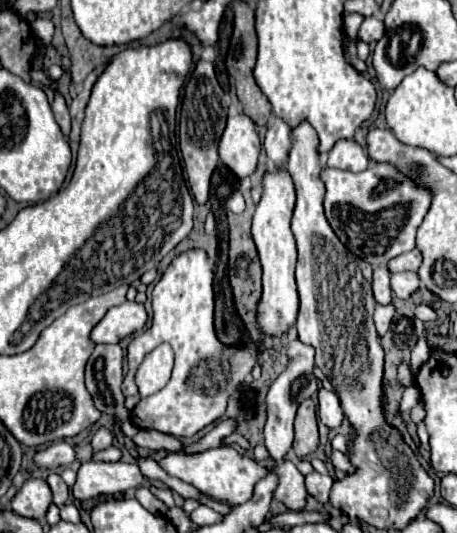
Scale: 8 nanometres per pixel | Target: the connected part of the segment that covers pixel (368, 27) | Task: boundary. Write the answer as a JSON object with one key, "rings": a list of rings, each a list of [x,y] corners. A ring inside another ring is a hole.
{"rings":[[[365,18],[359,32],[357,32],[357,40],[361,42],[367,42],[367,44],[373,44],[377,42],[383,34],[385,34],[385,26],[381,20],[375,20],[375,18]]]}

